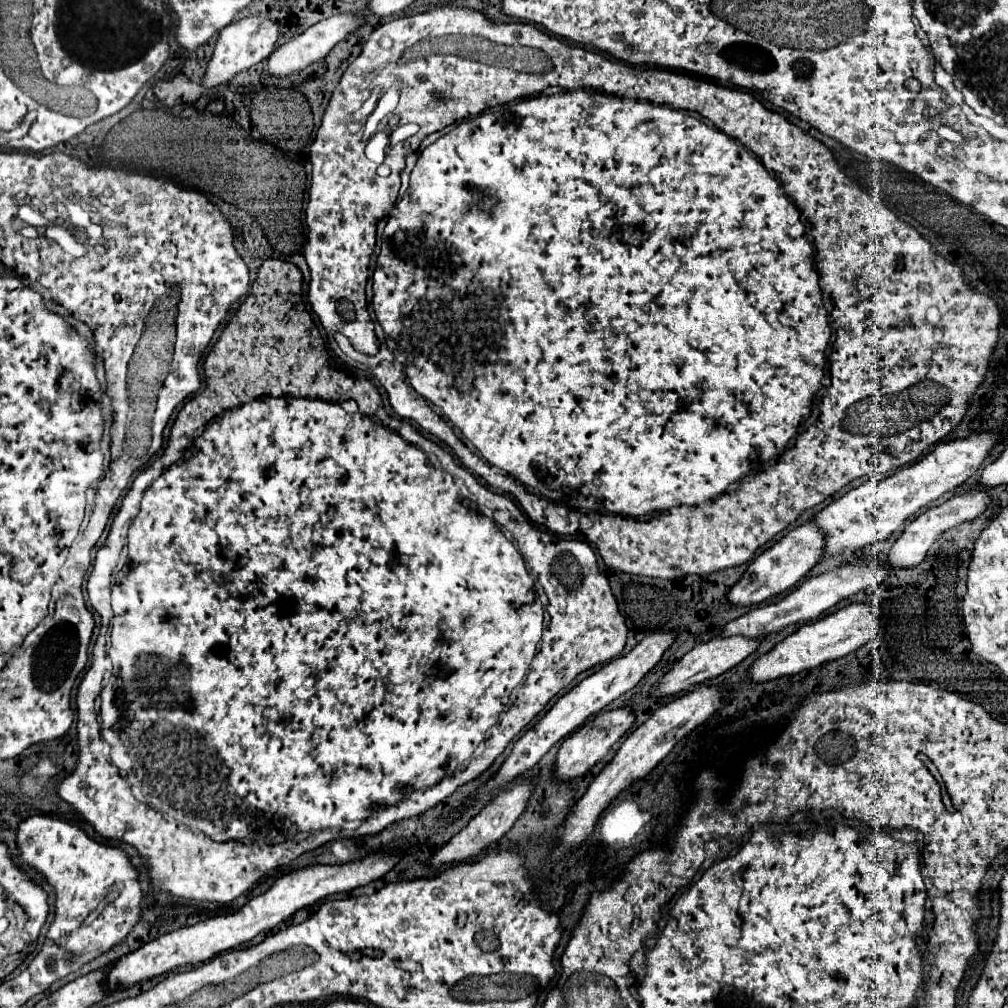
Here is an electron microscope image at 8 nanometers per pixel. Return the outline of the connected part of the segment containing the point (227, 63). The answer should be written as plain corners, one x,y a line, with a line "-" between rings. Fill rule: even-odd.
248,16
244,20
232,22
228,28
224,28
218,36
214,54
208,62
208,68
200,80
200,86
204,90
214,90
220,84
226,84
228,80
232,80
236,74
252,68
254,64
266,60
274,48
276,48
276,40
278,40
278,22
270,20
270,18
258,18
258,16

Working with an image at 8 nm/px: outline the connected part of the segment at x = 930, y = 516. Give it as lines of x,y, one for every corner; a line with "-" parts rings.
958,494
958,496
954,496
952,500
948,500
948,502
940,504
940,506
936,506
936,508
930,508
930,510
922,512
918,518
914,518
914,520
906,526
906,530
904,530
904,532
898,536
898,540
892,544
890,554
888,554
888,558
886,558
886,564
888,564
890,568
914,568
914,566
918,566
918,564
926,558
926,554
928,554
930,546
934,544
934,540
936,540
944,530
954,528
954,526
958,526
958,524
962,524
962,522
966,522
966,520
972,520
972,518
980,516
980,514
986,510
986,506
988,506
988,494
982,494
982,496

